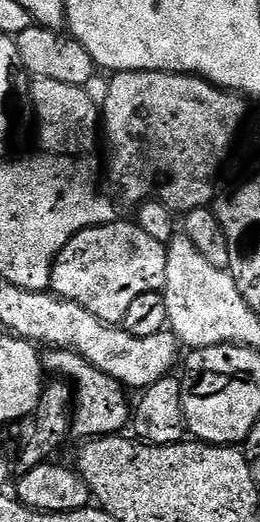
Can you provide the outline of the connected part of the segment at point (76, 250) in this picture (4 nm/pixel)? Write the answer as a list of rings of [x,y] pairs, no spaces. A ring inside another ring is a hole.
[[[118,220],[108,222],[105,226],[89,226],[79,231],[65,245],[57,251],[57,257],[53,260],[53,271],[49,277],[49,285],[52,293],[61,298],[71,300],[75,304],[85,306],[99,320],[106,324],[124,323],[127,316],[127,308],[143,292],[164,291],[167,280],[167,247],[159,244],[159,240],[151,240],[143,228],[139,228],[136,221]]]

